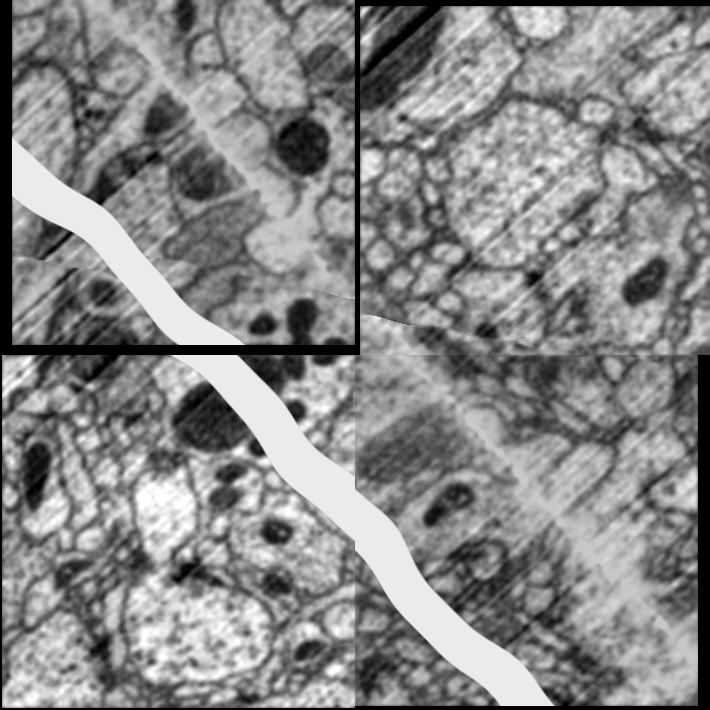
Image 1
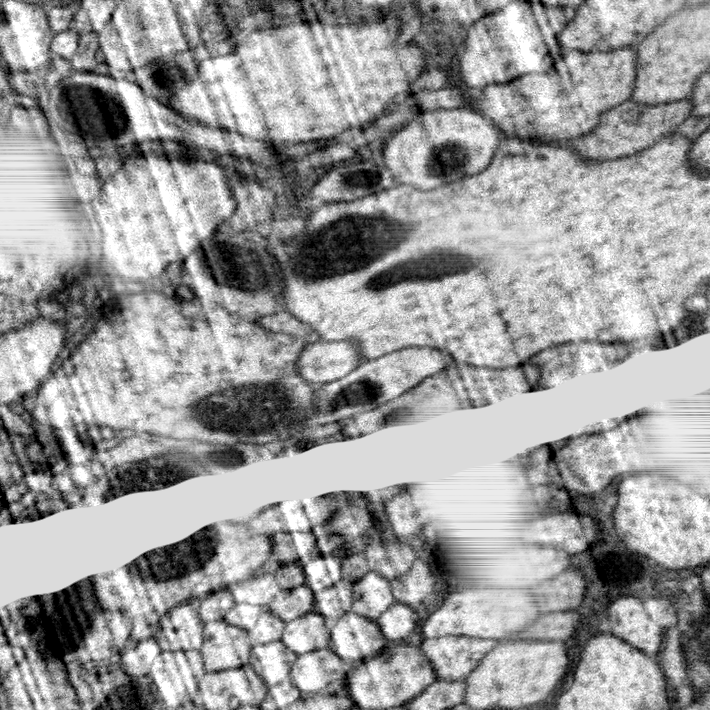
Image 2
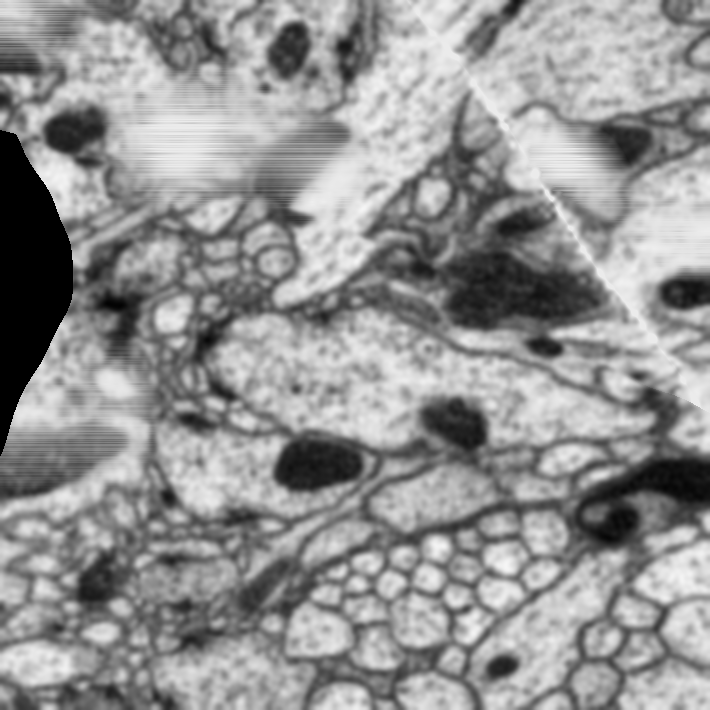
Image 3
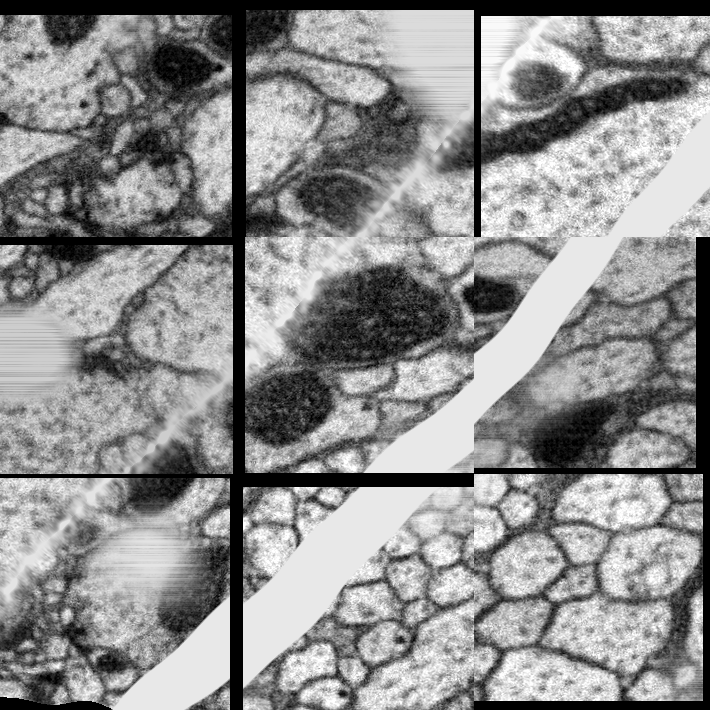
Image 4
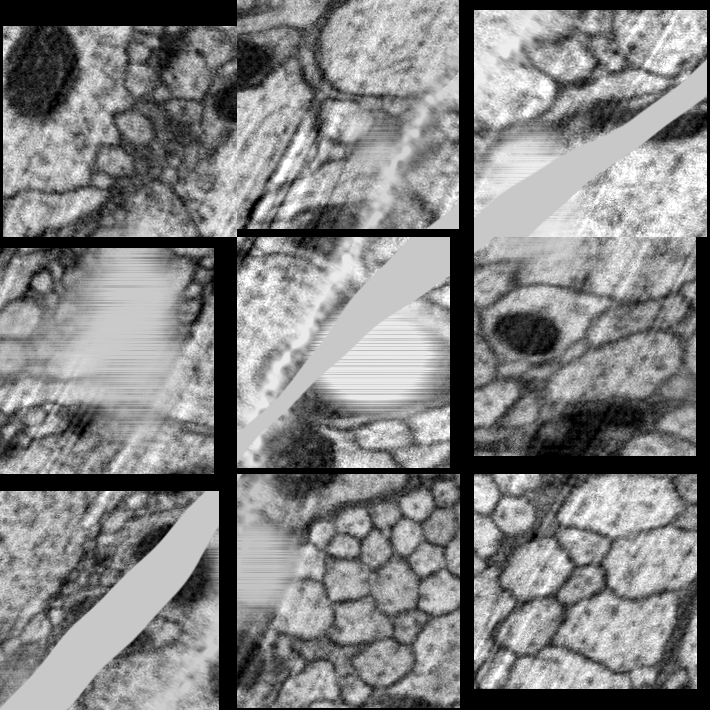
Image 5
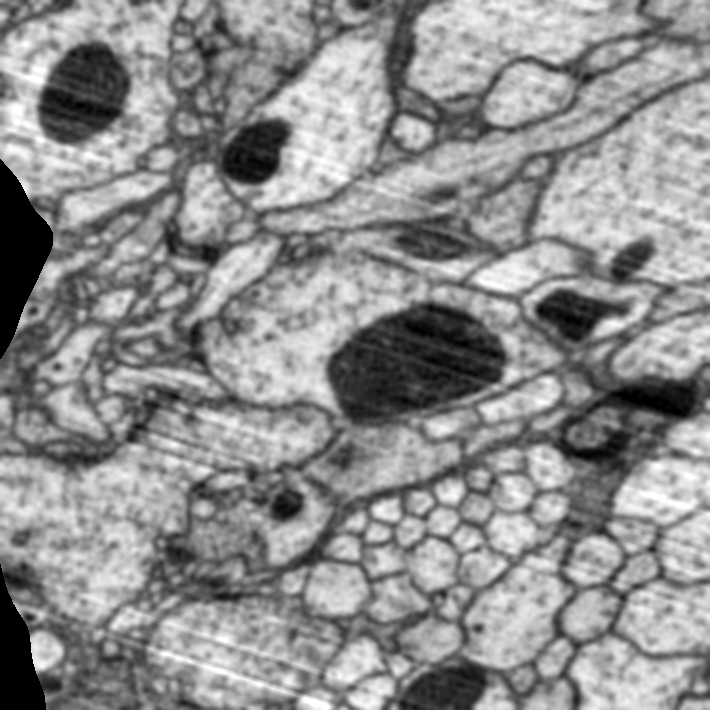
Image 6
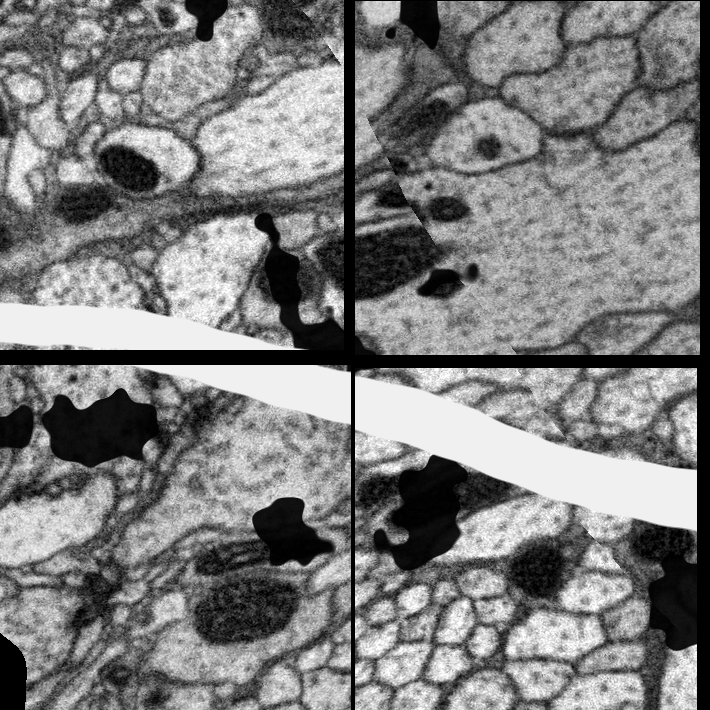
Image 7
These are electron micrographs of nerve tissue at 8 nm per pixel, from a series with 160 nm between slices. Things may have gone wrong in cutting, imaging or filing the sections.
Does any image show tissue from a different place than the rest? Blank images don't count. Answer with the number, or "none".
1

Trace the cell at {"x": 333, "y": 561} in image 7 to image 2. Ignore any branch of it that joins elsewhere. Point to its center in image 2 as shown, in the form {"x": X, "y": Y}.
{"x": 303, "y": 510}

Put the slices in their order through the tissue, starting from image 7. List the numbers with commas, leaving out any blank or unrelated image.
7, 2, 4, 5, 6, 3

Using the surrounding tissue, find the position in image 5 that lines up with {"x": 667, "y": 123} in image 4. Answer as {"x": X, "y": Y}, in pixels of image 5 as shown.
{"x": 670, "y": 159}

